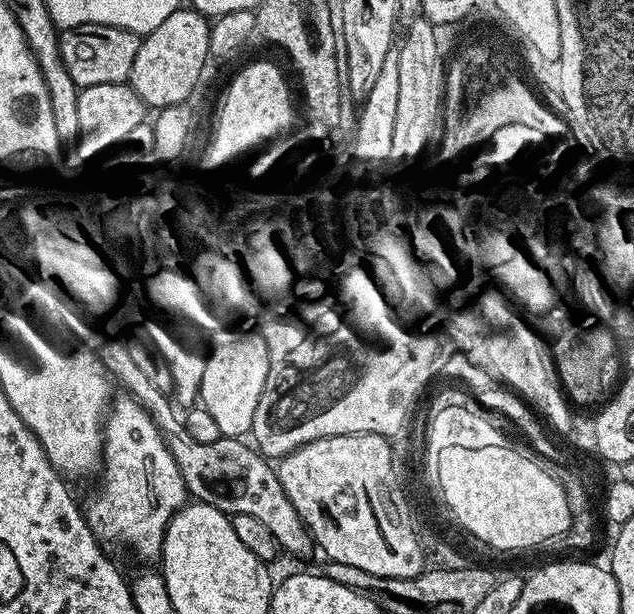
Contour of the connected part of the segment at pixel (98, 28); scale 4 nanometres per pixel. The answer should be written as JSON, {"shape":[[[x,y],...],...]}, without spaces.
{"shape":[[[80,24],[60,33],[62,60],[78,89],[104,84],[124,84],[135,66],[135,54],[139,54],[142,37],[131,30],[123,30],[110,24]]]}

